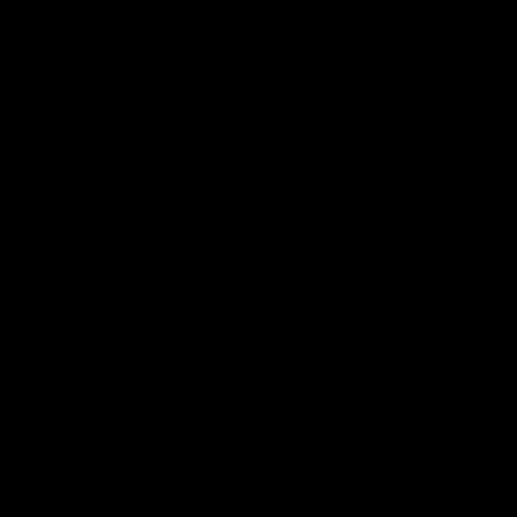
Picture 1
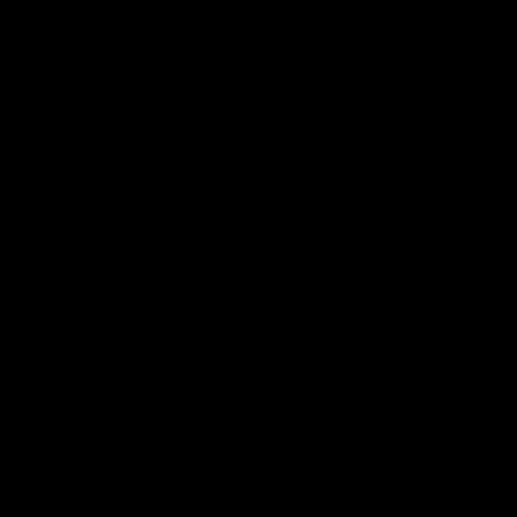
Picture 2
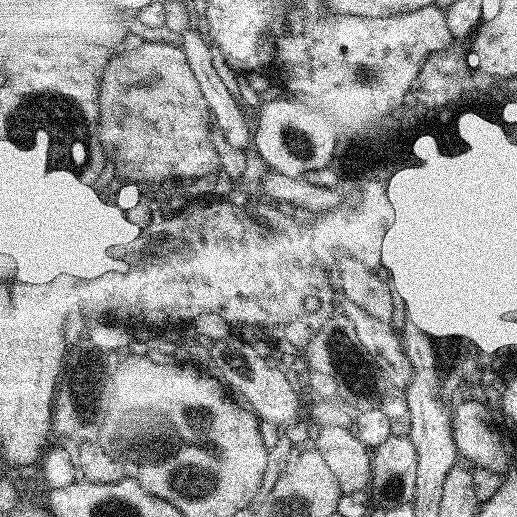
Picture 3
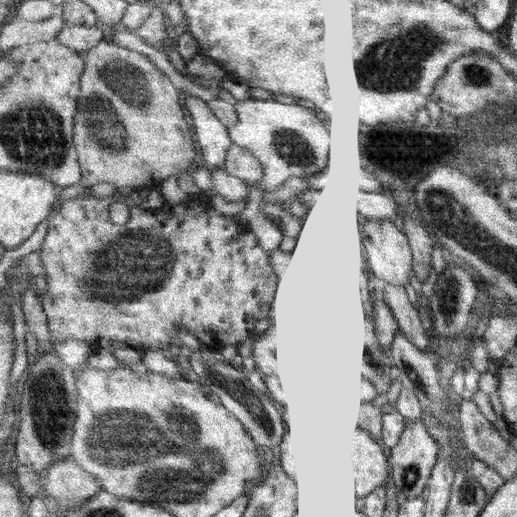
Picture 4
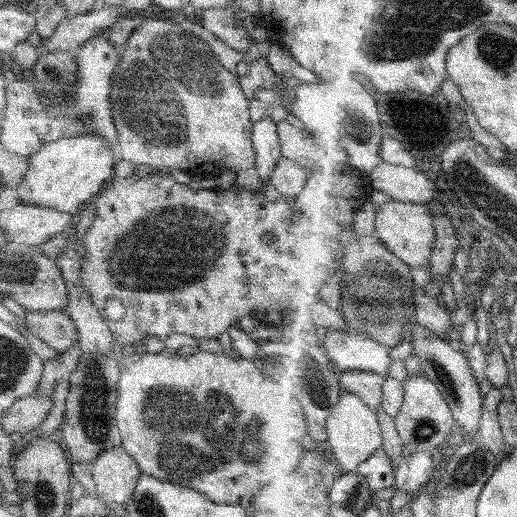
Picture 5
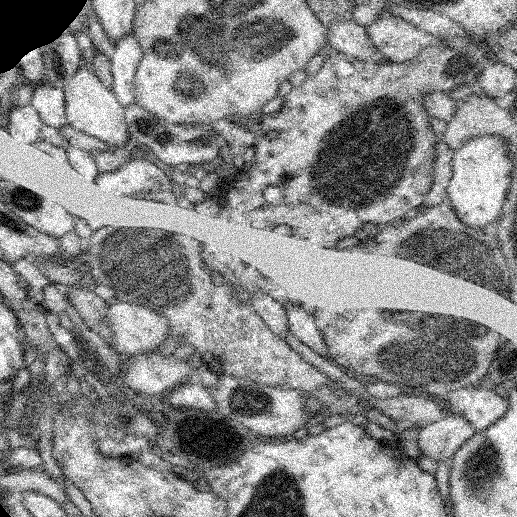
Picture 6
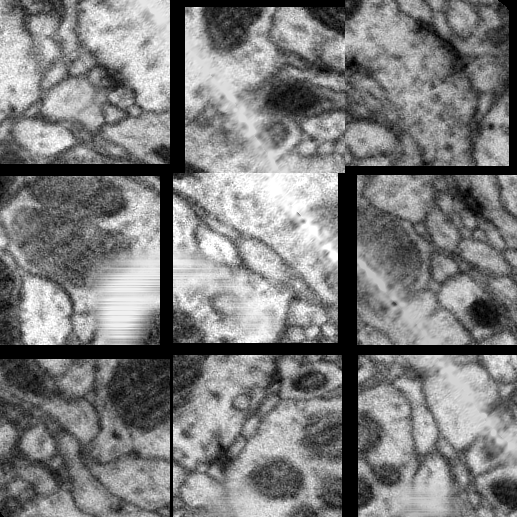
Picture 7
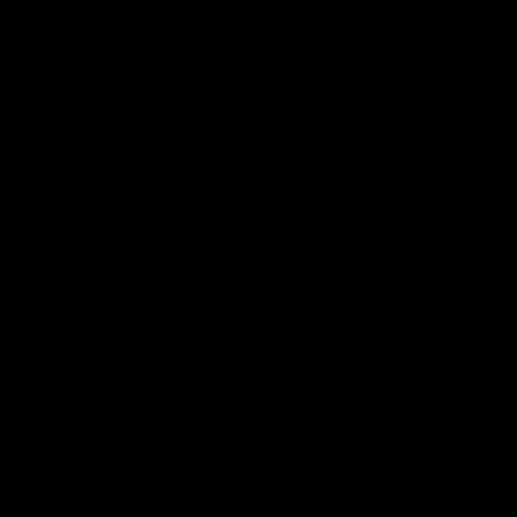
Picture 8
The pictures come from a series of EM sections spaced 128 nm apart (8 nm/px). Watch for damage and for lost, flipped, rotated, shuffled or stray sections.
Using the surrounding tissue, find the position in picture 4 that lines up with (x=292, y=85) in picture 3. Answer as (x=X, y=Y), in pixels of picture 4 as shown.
(x=278, y=84)

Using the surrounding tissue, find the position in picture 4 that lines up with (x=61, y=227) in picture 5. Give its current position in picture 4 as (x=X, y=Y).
(x=12, y=252)

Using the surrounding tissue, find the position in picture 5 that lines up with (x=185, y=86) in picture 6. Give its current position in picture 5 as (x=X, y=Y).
(x=259, y=413)

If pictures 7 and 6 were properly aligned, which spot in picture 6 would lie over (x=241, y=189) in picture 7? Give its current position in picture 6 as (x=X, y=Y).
(x=266, y=356)

